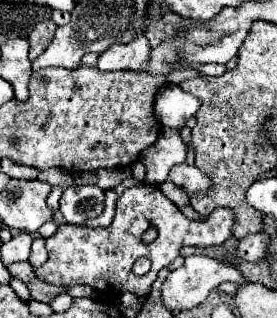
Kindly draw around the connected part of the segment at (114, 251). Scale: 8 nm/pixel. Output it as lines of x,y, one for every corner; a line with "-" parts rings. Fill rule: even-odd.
134,186
128,188
116,202
116,214
106,228
88,228
64,224
58,232
46,238
48,260
36,270
36,276
48,284
92,286
102,296
116,298
122,292
132,292
136,296
148,296
158,270
166,268
174,258
180,256
184,246
220,246
232,234
234,214
228,208
218,208
208,216
208,220
186,218
162,192
158,186
-
148,228
156,228
158,238
150,244
142,240
-
138,258
148,258
152,268
146,276
134,276
132,266

